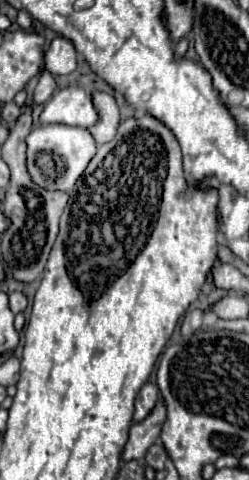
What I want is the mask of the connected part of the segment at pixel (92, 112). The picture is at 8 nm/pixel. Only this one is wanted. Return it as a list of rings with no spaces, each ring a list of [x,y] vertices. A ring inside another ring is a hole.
[[[70,85],[58,91],[46,105],[40,115],[42,123],[64,123],[78,127],[92,127],[98,123],[98,109],[92,103],[92,95],[78,87]]]

